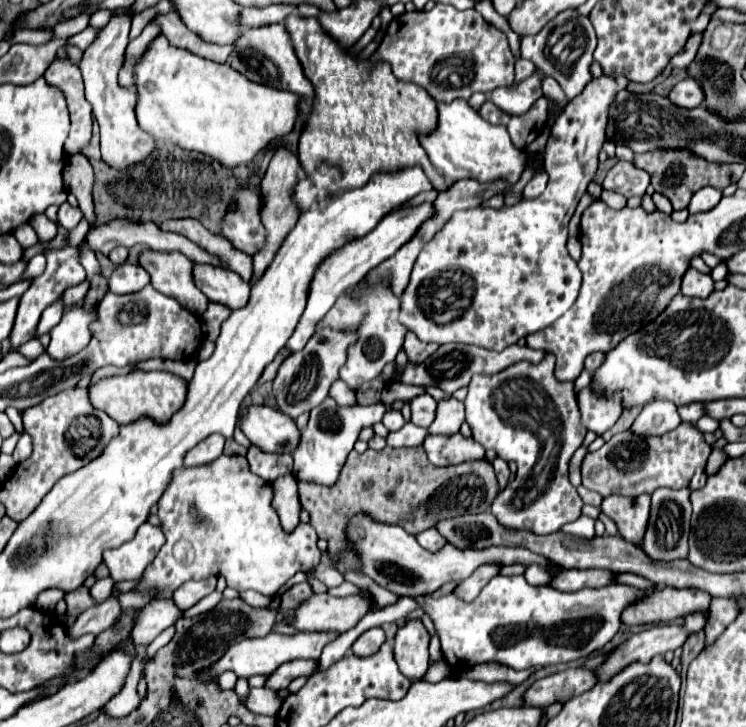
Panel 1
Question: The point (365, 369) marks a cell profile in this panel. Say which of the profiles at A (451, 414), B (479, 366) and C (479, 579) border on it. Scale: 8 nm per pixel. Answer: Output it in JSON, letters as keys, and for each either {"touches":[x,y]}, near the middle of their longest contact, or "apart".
{"A":"apart","B":{"touches":[386,365]},"C":"apart"}

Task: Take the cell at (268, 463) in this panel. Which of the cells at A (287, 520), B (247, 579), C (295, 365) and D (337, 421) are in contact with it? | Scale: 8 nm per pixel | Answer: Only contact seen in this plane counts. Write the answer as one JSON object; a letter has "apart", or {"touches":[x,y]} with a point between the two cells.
{"A":{"touches":[280,475]},"B":{"touches":[254,473]},"C":"apart","D":{"touches":[292,462]}}

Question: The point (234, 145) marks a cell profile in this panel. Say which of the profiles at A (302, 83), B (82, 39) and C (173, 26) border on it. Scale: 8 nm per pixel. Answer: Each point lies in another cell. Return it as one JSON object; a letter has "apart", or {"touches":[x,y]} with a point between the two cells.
{"A":{"touches":[261,83]},"B":"apart","C":{"touches":[191,51]}}

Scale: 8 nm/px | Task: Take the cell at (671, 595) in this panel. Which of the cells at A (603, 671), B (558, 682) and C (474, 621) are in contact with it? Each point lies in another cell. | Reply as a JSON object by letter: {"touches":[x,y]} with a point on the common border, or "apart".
{"A":{"touches":[695,611]},"B":"apart","C":{"touches":[633,602]}}

